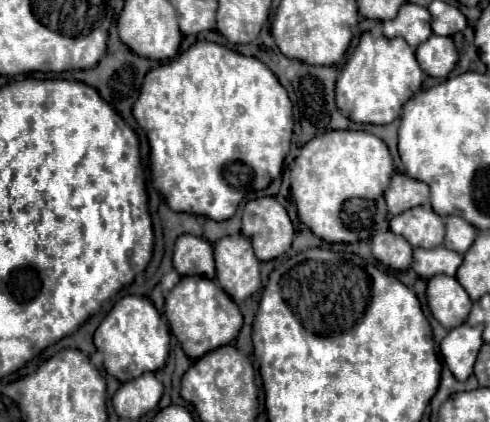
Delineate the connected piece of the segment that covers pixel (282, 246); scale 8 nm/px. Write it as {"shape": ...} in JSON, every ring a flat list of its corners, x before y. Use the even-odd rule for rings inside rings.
{"shape":[[264,196,246,202,242,234,250,238,256,258,268,262,290,250,295,230,284,206,276,198]]}

